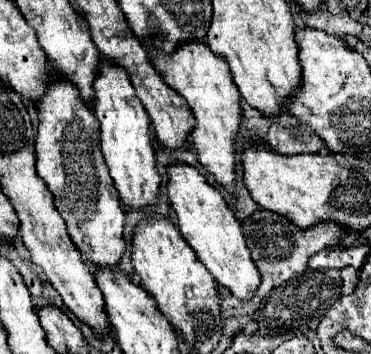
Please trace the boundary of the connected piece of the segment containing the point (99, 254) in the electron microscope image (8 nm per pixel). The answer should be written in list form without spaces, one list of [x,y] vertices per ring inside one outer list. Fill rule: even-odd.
[[[52,78],[44,96],[38,102],[38,136],[36,136],[36,172],[46,182],[48,190],[54,196],[54,206],[60,216],[66,220],[68,234],[80,254],[98,268],[112,268],[120,262],[126,242],[122,236],[124,230],[124,210],[120,204],[120,196],[114,188],[114,182],[108,174],[108,166],[100,152],[100,126],[92,110],[78,98],[80,92],[74,84],[64,82],[60,78]]]

